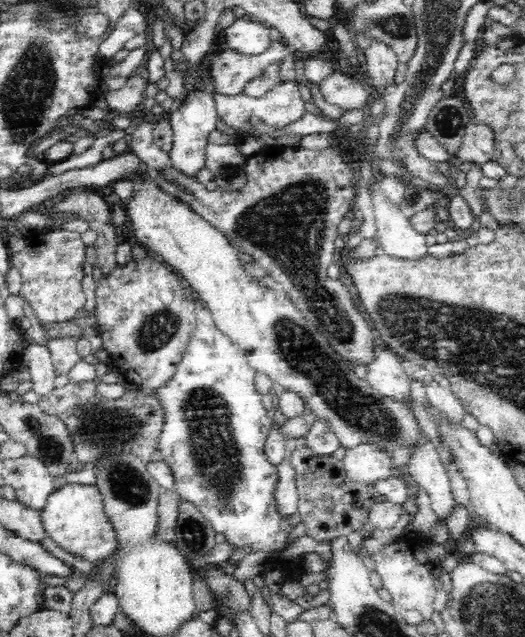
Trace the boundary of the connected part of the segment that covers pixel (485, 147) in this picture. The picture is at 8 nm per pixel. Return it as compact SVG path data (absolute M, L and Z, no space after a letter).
M473 118L467 124L463 144L457 156L461 161L483 165L496 152L494 131L490 125Z

